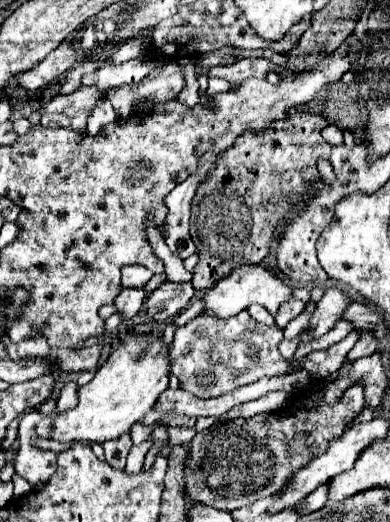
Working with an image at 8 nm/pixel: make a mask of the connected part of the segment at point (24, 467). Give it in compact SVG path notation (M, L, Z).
M42 412L24 414L24 418L20 420L20 430L18 430L20 450L16 456L16 474L28 480L32 486L48 482L56 470L56 454L48 450L40 450L32 444L36 440L34 424L40 418L44 418Z

